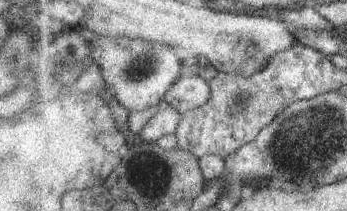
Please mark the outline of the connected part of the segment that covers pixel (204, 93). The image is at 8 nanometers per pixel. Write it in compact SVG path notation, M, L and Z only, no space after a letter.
M196 73L177 80L167 91L163 103L173 105L182 114L204 105L211 95L210 81Z

